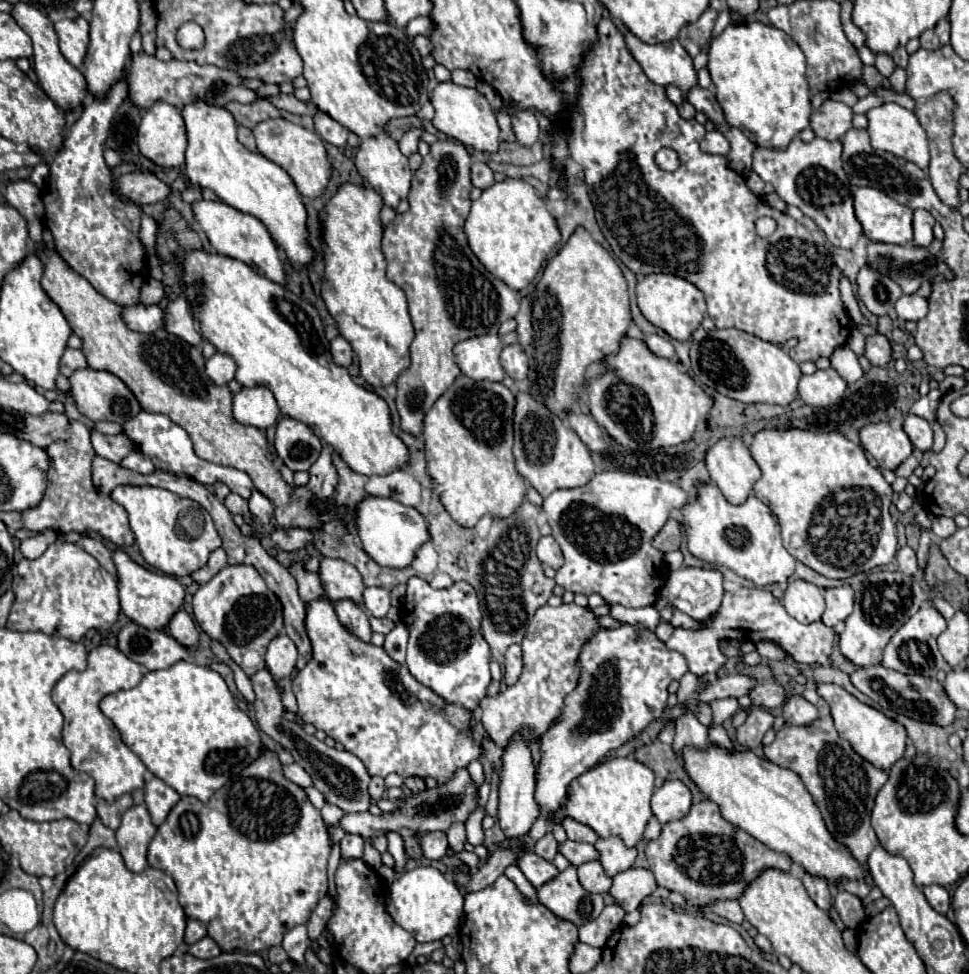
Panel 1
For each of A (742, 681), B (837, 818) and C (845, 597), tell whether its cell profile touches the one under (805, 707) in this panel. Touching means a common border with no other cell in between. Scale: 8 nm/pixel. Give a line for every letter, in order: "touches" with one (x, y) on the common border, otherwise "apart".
A: apart
B: touches (802, 725)
C: apart

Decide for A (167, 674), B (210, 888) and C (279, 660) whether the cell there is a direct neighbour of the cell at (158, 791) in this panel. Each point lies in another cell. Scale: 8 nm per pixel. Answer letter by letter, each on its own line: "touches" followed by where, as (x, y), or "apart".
A: touches (167, 784)
B: touches (170, 811)
C: apart

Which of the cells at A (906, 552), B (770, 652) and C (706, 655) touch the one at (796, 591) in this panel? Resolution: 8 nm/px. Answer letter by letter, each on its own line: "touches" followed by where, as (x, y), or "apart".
A: apart
B: apart
C: touches (794, 617)

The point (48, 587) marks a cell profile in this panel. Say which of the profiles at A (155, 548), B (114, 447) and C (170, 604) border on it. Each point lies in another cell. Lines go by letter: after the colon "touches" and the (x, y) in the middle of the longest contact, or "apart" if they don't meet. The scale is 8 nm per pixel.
A: apart
B: apart
C: touches (118, 595)

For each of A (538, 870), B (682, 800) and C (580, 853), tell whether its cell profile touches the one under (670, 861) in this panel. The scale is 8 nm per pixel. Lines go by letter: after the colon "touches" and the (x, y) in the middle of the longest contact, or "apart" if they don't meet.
A: apart
B: touches (678, 818)
C: apart

